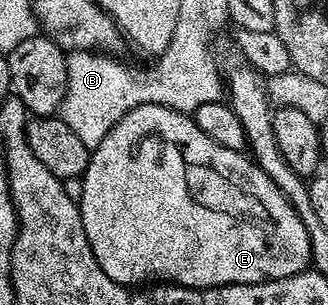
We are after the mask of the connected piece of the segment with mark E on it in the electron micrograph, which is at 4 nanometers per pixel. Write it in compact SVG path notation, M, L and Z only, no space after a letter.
M142 105L120 117L110 128L108 135L104 135L104 139L92 150L88 167L80 178L80 208L84 235L88 235L92 255L96 255L96 263L104 267L104 275L127 287L142 287L147 283L169 283L182 285L185 289L211 289L217 285L255 285L265 281L279 281L297 273L307 272L311 264L309 235L300 215L294 210L293 203L245 152L220 147L220 143L212 140L209 132L203 126L201 129L194 119L193 116L180 113L168 106Z

